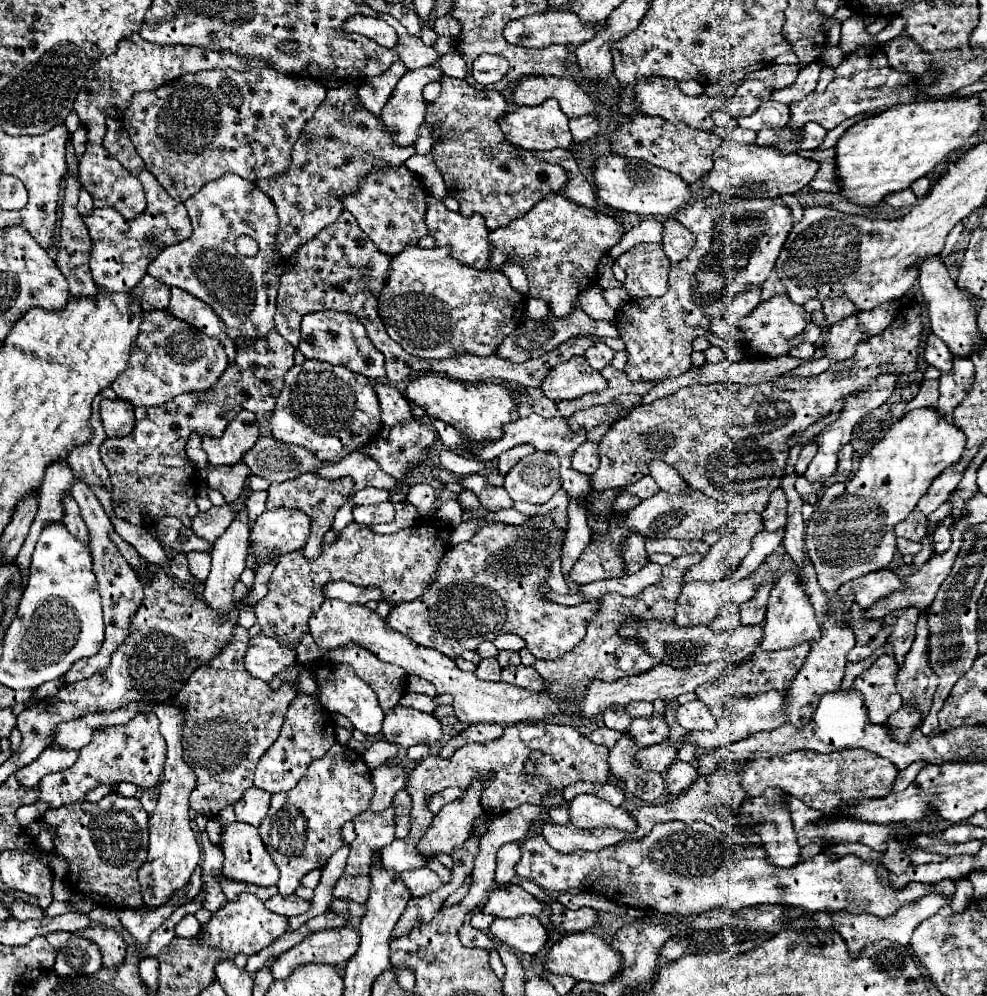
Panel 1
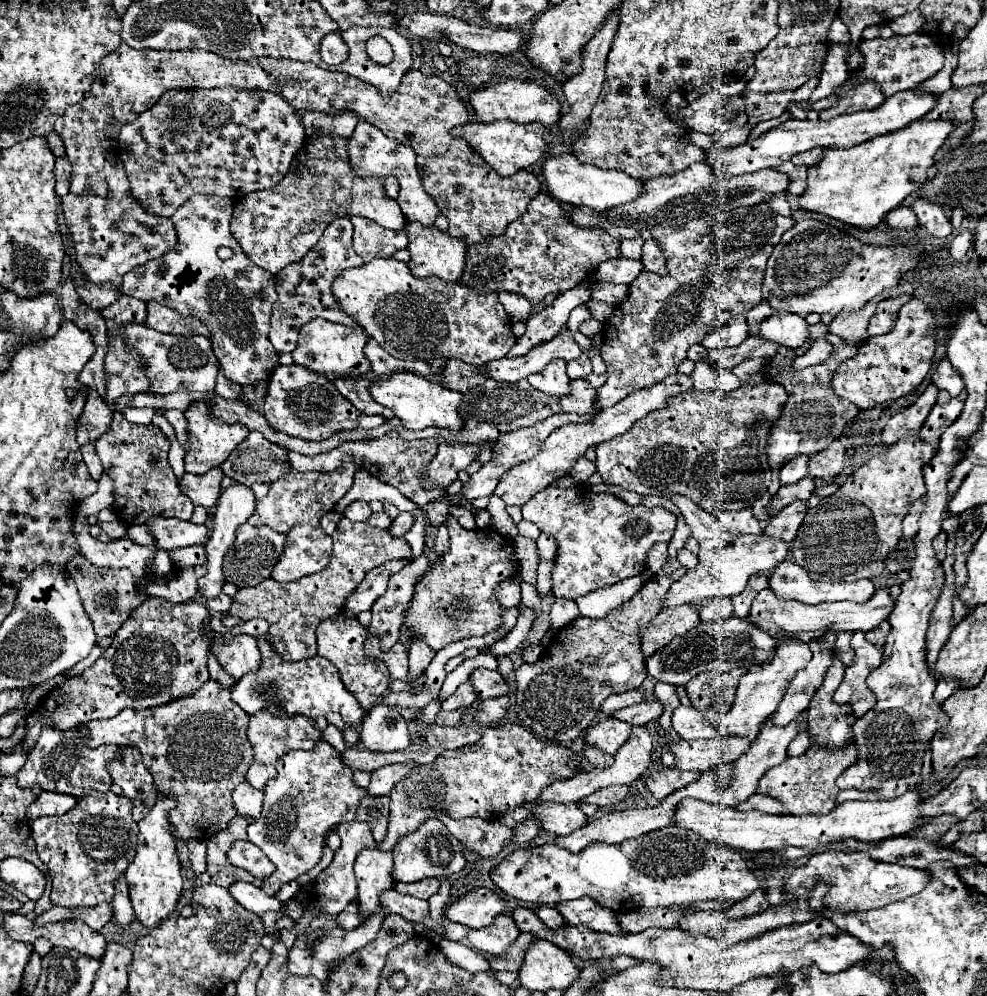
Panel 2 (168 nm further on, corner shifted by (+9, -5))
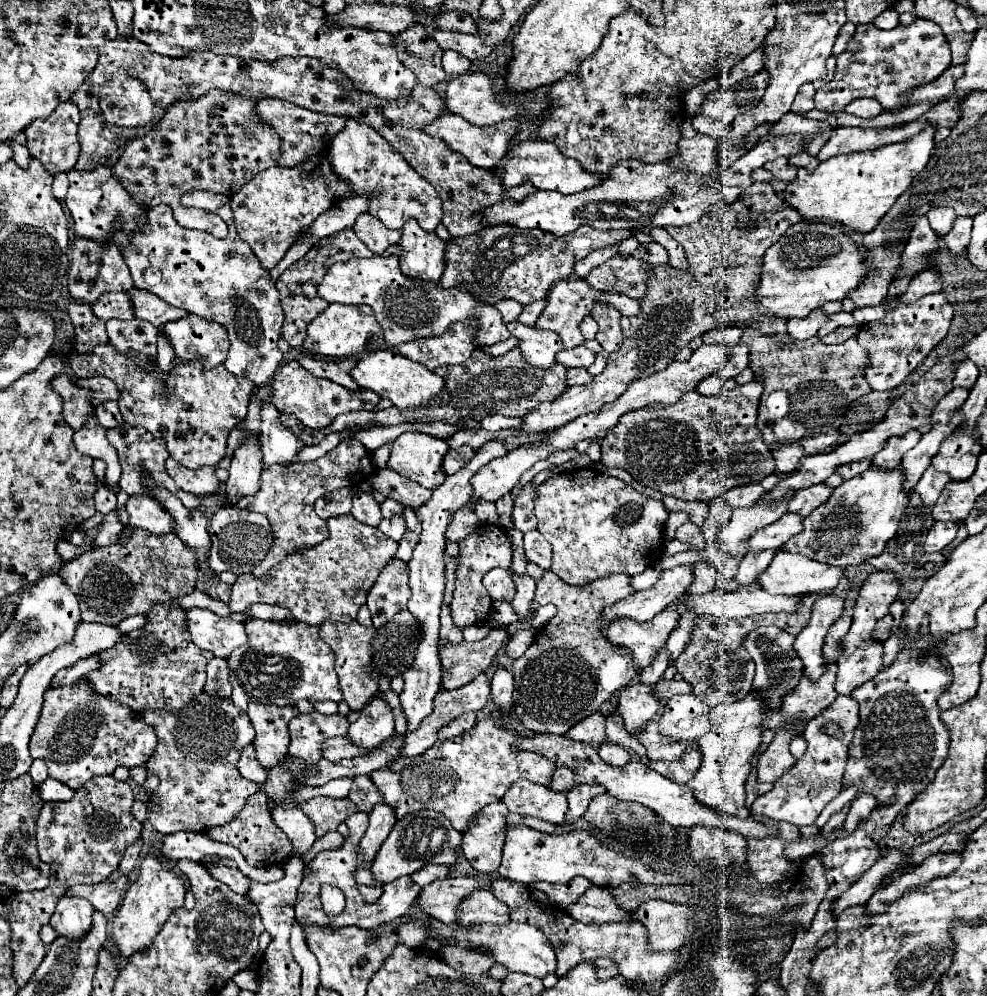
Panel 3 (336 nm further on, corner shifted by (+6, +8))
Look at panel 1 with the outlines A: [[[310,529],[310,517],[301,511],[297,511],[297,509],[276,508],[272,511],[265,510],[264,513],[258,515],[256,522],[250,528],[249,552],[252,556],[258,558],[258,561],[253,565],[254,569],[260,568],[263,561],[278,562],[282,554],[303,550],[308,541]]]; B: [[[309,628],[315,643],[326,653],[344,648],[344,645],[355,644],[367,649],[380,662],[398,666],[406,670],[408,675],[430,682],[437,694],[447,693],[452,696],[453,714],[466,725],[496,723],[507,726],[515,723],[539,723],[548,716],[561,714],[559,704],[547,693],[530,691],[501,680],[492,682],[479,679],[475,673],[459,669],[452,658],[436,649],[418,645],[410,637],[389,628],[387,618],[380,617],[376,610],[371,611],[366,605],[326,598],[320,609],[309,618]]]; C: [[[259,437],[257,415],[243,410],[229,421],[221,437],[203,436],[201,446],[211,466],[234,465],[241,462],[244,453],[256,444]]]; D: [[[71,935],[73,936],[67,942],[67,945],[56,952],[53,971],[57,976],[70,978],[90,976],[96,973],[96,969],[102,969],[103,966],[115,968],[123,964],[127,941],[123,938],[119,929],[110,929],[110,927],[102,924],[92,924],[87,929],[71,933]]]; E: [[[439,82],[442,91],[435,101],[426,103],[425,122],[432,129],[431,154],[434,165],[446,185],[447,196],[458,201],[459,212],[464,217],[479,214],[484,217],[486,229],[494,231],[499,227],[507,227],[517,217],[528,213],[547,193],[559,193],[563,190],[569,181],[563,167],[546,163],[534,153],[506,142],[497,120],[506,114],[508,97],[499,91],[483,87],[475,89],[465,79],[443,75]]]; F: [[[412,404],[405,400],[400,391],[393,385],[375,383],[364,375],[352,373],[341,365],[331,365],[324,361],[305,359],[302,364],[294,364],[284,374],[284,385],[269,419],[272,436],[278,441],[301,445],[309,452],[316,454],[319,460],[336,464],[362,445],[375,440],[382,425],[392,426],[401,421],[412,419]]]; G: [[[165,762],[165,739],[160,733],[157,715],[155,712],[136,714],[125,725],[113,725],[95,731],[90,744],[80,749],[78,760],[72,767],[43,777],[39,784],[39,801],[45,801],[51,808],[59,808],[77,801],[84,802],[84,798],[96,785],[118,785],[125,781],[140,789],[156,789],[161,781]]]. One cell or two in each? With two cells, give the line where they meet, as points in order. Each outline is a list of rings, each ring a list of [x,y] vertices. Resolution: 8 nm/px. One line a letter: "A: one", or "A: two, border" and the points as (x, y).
A: one
B: one
C: one
D: two, border (73, 936), (81, 936), (90, 940), (97, 947), (103, 965)
E: one
F: two, border (373, 382), (372, 388), (381, 408), (380, 419), (383, 423)
G: one

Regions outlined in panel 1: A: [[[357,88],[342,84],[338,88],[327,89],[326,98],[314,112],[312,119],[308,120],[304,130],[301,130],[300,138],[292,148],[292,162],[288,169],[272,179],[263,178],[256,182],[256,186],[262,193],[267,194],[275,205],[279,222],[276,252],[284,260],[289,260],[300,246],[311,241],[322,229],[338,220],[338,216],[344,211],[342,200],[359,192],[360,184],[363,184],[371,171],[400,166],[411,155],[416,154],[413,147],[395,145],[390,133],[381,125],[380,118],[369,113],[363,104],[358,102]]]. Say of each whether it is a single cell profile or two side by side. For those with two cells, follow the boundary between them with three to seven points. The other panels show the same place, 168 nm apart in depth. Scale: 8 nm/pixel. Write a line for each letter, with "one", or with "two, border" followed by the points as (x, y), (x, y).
A: one

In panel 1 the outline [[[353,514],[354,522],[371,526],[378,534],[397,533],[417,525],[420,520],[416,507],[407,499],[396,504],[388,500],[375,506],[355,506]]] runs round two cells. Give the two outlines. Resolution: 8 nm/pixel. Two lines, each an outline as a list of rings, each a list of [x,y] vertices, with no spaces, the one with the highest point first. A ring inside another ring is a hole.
[[[406,499],[394,504],[395,517],[394,520],[387,524],[377,524],[371,526],[372,531],[378,534],[397,533],[407,527],[413,527],[419,523],[419,516],[416,507]]]
[[[388,500],[375,506],[355,506],[353,514],[354,522],[360,525],[387,524],[394,520],[395,507]]]

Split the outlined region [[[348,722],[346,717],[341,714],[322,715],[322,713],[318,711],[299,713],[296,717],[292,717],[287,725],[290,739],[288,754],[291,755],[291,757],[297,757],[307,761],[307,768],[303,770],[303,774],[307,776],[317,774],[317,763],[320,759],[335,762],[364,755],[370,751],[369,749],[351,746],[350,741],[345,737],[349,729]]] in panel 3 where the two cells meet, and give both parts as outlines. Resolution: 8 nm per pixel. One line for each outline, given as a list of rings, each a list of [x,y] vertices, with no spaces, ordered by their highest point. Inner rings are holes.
[[[318,711],[299,713],[288,723],[289,745],[288,754],[291,757],[307,761],[305,775],[317,774],[317,763],[323,759],[321,745],[325,739],[345,736],[349,729],[349,721],[345,716],[322,715]]]
[[[336,736],[325,739],[321,745],[323,759],[328,761],[341,761],[351,759],[369,752],[369,749],[351,746],[350,741],[345,736]]]

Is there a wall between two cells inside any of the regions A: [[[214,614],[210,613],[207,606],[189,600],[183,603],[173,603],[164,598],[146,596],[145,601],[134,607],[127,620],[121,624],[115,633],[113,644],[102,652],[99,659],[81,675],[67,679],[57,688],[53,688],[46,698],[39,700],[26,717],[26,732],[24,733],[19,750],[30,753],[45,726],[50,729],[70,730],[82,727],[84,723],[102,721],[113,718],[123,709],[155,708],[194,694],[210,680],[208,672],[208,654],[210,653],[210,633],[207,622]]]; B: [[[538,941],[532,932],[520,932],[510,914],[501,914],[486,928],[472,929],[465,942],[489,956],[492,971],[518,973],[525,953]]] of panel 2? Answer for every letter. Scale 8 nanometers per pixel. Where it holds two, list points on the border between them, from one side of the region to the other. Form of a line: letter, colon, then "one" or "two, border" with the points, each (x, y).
A: one
B: two, border (521, 932), (506, 952), (489, 957)

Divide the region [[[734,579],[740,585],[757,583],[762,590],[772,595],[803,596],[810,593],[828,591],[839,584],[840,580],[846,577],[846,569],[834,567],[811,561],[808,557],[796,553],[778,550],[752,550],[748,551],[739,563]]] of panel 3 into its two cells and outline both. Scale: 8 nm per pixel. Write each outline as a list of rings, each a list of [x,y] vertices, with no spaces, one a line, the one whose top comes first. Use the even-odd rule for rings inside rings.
[[[778,549],[774,555],[771,563],[766,566],[766,570],[755,576],[755,583],[762,590],[766,590],[772,595],[783,596],[803,596],[810,593],[819,593],[828,591],[839,584],[840,580],[846,577],[846,569],[834,567],[818,563],[818,561],[811,561],[808,557],[796,553],[790,553]]]
[[[769,549],[748,551],[747,555],[740,560],[734,579],[740,585],[755,583],[755,576],[762,573],[762,570],[766,570],[766,566],[771,563],[776,553],[777,550]]]

